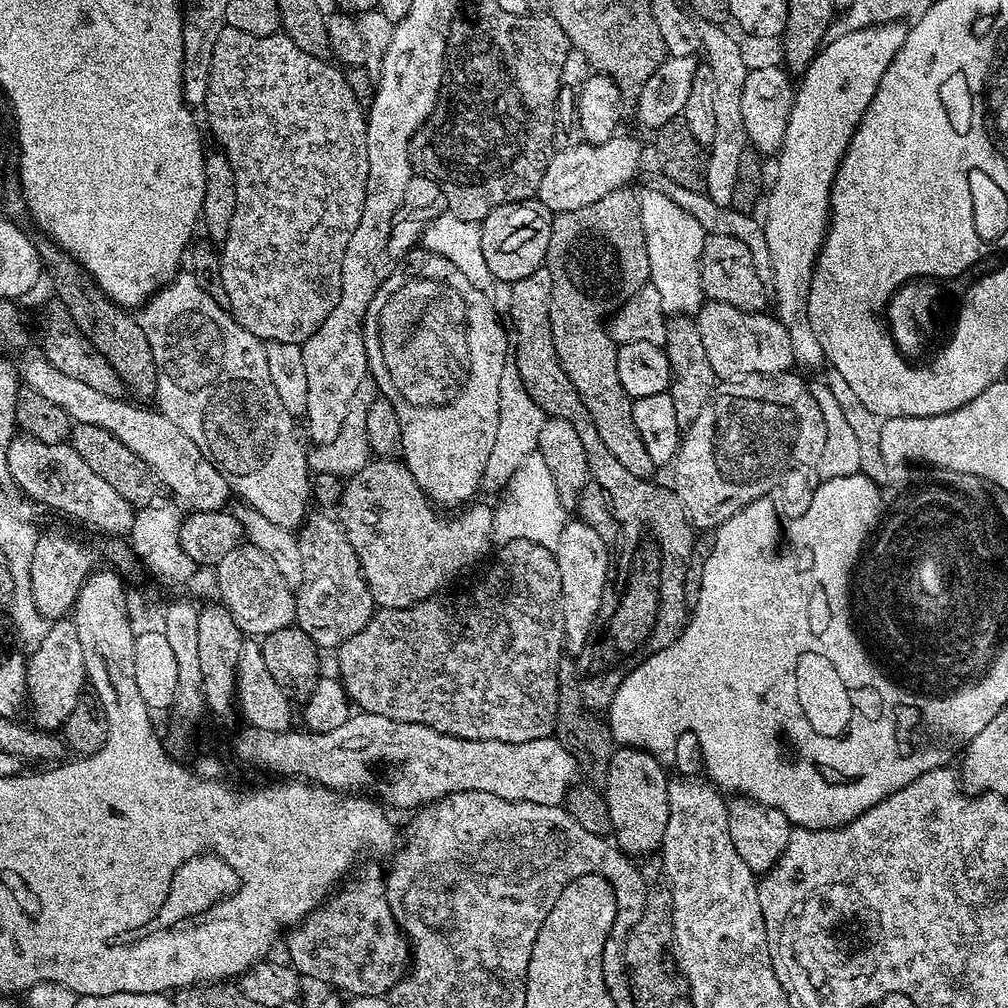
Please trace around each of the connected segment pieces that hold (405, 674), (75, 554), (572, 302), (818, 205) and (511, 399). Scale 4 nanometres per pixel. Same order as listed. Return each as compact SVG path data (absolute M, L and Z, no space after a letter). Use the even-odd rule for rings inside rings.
M515 540L514 542L503 545L502 552L504 552L504 564L494 565L493 568L485 574L484 581L482 581L481 584L473 590L473 592L460 592L457 594L457 596L444 596L448 594L437 594L432 596L429 600L423 600L422 602L411 604L410 606L406 606L405 608L377 607L372 613L370 622L367 626L364 627L362 631L345 635L343 639L341 639L344 641L341 642L340 649L338 649L339 644L335 649L335 652L337 651L337 670L335 669L335 671L338 673L338 679L340 683L344 685L344 690L348 694L349 701L351 701L351 703L355 705L355 707L359 709L359 711L369 712L370 714L382 714L382 718L390 718L391 720L397 720L398 722L414 722L415 724L421 724L422 726L430 726L434 730L445 732L446 734L450 734L454 738L466 738L467 740L497 740L498 742L510 742L511 744L517 744L518 742L530 742L531 740L537 740L538 738L546 738L547 736L551 736L553 735L553 733L555 733L556 711L558 710L558 670L560 661L565 655L564 623L562 622L562 574L560 571L558 571L556 553L551 548L547 548L546 546L538 546L534 542L526 542L525 540ZM486 684L494 684L494 688L498 690L498 698L500 698L500 684L526 684L526 688L524 688L524 686L522 686L522 688L512 688L512 694L516 692L516 694L520 694L520 696L522 696L522 694L530 694L530 692L532 692L532 718L528 718L528 720L522 720L520 716L512 714L512 712L520 712L520 710L522 710L522 712L526 712L526 704L530 706L530 702L488 702L488 700L494 700L494 698L490 698L490 694L486 694L486 690L490 692L490 688L488 688Z
M60 532L40 534L30 563L30 590L37 610L51 622L67 617L73 611L80 587L93 571L92 556L80 540Z
M631 187L619 188L606 194L606 198L598 198L598 202L590 202L590 206L555 213L552 217L546 266L552 279L550 330L560 368L566 370L566 378L574 382L574 390L578 390L586 410L590 410L590 418L594 418L594 426L598 426L598 438L602 438L606 450L610 450L610 454L614 454L614 458L618 458L618 462L622 462L630 474L648 480L655 477L652 475L658 472L658 465L638 438L632 414L633 397L622 390L622 382L618 379L618 345L608 335L605 324L606 318L621 308L643 284L649 283L650 258L646 254L646 238L642 230L640 197L632 191Z
M893 22L846 32L837 35L835 37L837 40L829 39L816 53L808 69L799 77L800 84L798 80L798 87L792 98L790 118L786 122L786 138L778 153L780 161L776 164L776 181L773 184L771 181L767 189L762 223L766 234L766 246L770 249L772 267L770 292L775 304L777 300L774 315L786 330L786 334L790 334L793 361L804 368L823 369L826 364L822 346L818 343L818 338L814 338L814 330L810 326L808 295L816 259L824 244L824 236L828 233L828 214L832 210L832 183L842 158L848 153L852 135L860 125L860 119L866 114L882 82L882 74L886 74L886 70L894 64L894 54L898 54L907 36L908 29L899 22Z
M512 356L506 360L499 378L498 408L498 437L495 438L494 447L486 460L486 469L481 480L481 489L486 492L487 490L503 491L515 471L522 466L522 462L529 454L537 451L539 431L542 430L546 419L541 408L530 398L530 394L526 393L521 375L518 374L516 359Z

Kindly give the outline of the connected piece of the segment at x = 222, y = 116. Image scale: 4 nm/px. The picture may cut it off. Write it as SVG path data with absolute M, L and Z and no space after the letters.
M225 26L218 35L209 68L209 90L202 112L208 115L208 128L217 140L219 151L229 160L234 172L234 183L237 186L237 209L230 221L230 230L220 253L220 273L226 298L230 298L228 311L250 334L265 342L290 342L303 345L305 340L326 322L326 318L334 310L338 302L338 294L342 290L342 254L346 254L346 245L350 243L350 234L358 227L362 218L362 206L366 202L366 178L368 177L368 159L366 158L366 136L362 136L362 128L356 126L356 120L346 124L344 118L366 118L365 109L360 107L360 100L354 89L348 85L348 80L339 72L341 69L335 63L327 64L327 59L306 54L306 50L298 50L290 37L283 34L274 36L255 36L242 30L234 30Z

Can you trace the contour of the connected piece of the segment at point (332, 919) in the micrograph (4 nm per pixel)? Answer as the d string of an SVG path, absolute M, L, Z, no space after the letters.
M368 864L354 876L287 933L286 960L301 977L345 988L349 997L384 996L409 971L410 941L390 910L382 872Z

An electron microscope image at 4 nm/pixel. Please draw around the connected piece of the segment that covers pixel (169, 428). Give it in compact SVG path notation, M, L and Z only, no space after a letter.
M35 355L18 368L19 379L27 387L38 390L38 394L54 402L54 406L62 406L62 410L66 410L68 417L76 424L98 426L122 442L122 446L134 450L134 454L138 454L138 458L142 458L142 462L152 469L159 483L163 487L165 484L181 505L185 504L185 509L219 512L227 505L224 503L230 497L230 489L226 478L222 478L222 474L202 454L202 450L198 450L198 446L194 446L194 442L190 442L190 438L186 438L186 434L182 434L182 430L178 430L170 418L166 418L155 407L141 406L136 402L127 404L127 399L101 394L91 386L62 374L62 370L57 370L55 366L50 366L43 355Z

